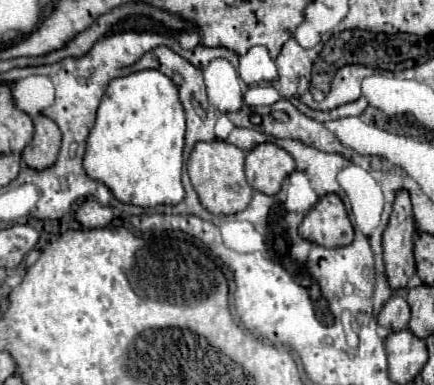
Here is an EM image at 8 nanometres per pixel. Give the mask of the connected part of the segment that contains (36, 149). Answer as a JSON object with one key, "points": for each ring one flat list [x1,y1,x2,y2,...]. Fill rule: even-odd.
{"points":[[38,114,34,118,34,138,24,148,22,160,36,170,48,168,50,164,54,164,58,156,60,140,62,140,62,132,56,126,56,122,44,114]]}

